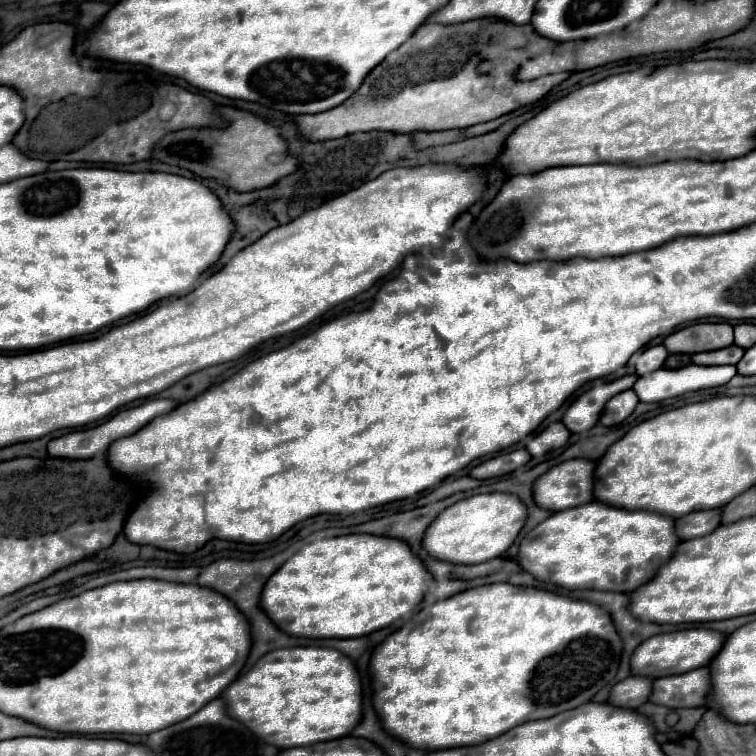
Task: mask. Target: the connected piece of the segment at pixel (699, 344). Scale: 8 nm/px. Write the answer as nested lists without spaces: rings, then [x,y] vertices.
[[[726,322],[686,326],[664,340],[668,352],[684,352],[684,354],[726,348],[728,344],[734,344],[734,334],[732,326]]]

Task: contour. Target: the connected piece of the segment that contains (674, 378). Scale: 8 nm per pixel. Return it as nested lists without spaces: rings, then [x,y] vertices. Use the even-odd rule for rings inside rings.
[[[684,366],[678,370],[660,368],[648,376],[640,376],[634,384],[634,392],[642,402],[660,402],[664,398],[674,398],[684,392],[696,392],[702,388],[716,388],[728,384],[736,374],[736,366]]]

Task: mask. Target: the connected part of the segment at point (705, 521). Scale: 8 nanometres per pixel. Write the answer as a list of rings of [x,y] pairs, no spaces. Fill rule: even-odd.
[[[720,510],[692,512],[692,514],[676,520],[676,536],[680,540],[690,540],[690,538],[706,536],[716,526],[720,526]]]

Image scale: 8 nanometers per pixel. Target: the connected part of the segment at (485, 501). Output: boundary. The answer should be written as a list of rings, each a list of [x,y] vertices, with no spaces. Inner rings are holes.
[[[476,494],[448,506],[428,526],[422,546],[438,560],[452,564],[480,564],[500,556],[512,546],[526,522],[526,506],[512,494]]]

